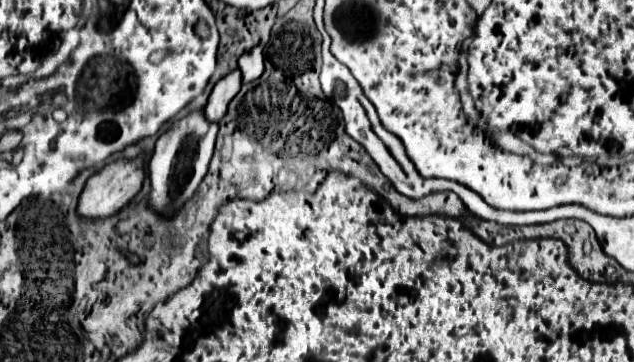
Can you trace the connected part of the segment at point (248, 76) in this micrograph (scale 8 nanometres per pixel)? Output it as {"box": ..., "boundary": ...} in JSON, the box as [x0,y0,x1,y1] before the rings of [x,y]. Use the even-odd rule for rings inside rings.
{"box":[239,45,263,83],"boundary":[[[257,45],[253,47],[253,51],[243,53],[243,57],[239,59],[239,69],[243,73],[243,83],[255,81],[257,77],[261,77],[263,73],[263,47]]]}

